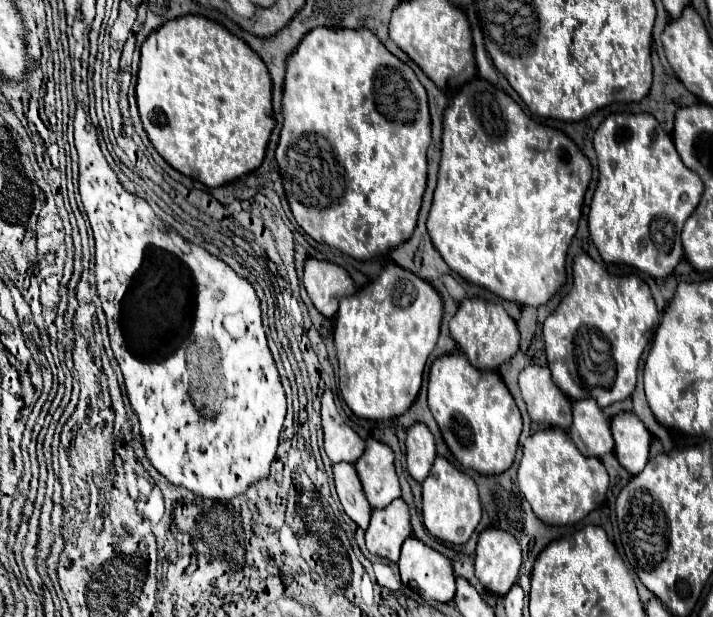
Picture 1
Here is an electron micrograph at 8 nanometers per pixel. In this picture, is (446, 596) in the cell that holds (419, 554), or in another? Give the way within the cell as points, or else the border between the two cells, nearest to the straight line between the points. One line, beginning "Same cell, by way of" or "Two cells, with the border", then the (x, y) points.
Same cell, by way of (432, 575)

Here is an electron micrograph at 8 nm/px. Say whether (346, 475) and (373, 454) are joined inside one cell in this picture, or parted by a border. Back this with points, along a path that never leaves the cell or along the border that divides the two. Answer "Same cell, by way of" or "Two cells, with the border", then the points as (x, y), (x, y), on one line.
Two cells, with the border (354, 464), (357, 472), (357, 477), (360, 477), (360, 482), (364, 491), (364, 496), (366, 497), (366, 500), (368, 500), (369, 505), (373, 509)

